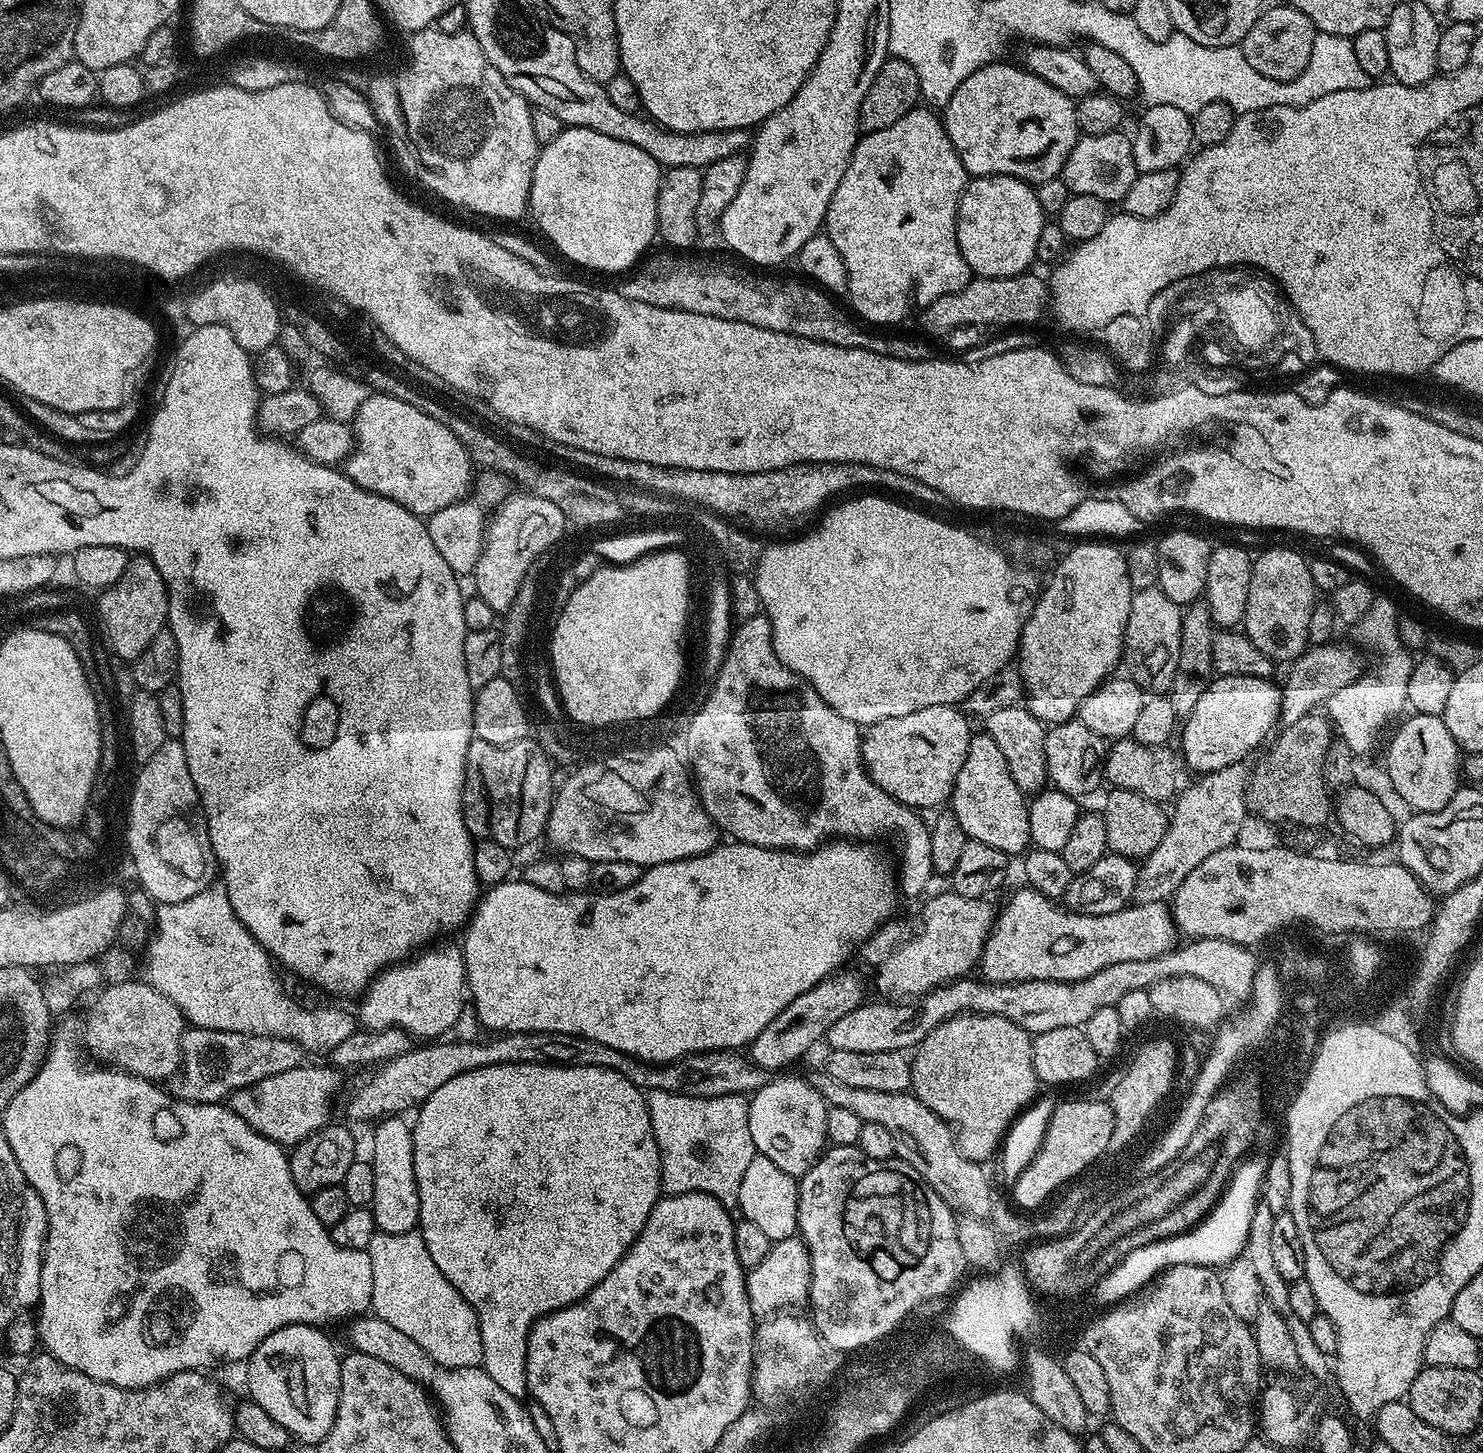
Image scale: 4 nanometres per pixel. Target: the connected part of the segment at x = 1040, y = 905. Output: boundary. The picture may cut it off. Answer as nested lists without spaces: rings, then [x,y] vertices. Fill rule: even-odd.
[[[1021,886],[1004,905],[999,905],[996,923],[992,933],[984,943],[980,955],[978,972],[985,976],[992,986],[1005,984],[1027,984],[1038,980],[1047,980],[1053,984],[1058,982],[1078,982],[1082,978],[1090,978],[1090,974],[1098,974],[1098,970],[1106,970],[1106,966],[1114,966],[1114,962],[1138,962],[1158,958],[1171,948],[1177,947],[1178,929],[1176,919],[1172,917],[1171,907],[1165,901],[1149,904],[1129,903],[1117,912],[1091,916],[1088,913],[1069,911],[1064,906],[1057,906],[1051,899],[1038,893],[1029,886]]]

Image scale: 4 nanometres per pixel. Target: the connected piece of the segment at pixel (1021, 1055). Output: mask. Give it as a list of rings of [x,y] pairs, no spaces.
[[[1001,1016],[950,1018],[926,1034],[911,1061],[911,1091],[952,1127],[962,1154],[977,1162],[997,1155],[1013,1121],[1038,1096],[1032,1036]]]

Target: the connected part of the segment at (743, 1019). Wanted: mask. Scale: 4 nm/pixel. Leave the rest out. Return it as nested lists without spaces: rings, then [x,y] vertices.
[[[837,838],[837,839],[835,839],[835,840],[833,840],[833,841],[831,841],[831,842],[829,842],[829,843],[826,843],[826,844],[821,844],[821,845],[820,845],[820,847],[818,847],[818,848],[813,848],[813,849],[812,849],[812,851],[811,851],[811,852],[789,852],[789,851],[787,851],[787,850],[785,850],[785,849],[782,849],[782,848],[763,848],[763,847],[762,847],[762,846],[750,846],[750,845],[749,845],[749,844],[742,844],[742,843],[739,843],[739,842],[727,842],[727,843],[728,843],[728,844],[724,844],[724,842],[720,842],[720,843],[717,843],[717,845],[716,845],[716,847],[714,847],[714,848],[711,848],[711,850],[710,850],[710,851],[708,851],[708,852],[707,852],[707,853],[706,853],[706,854],[702,854],[702,855],[701,855],[701,856],[695,856],[695,857],[694,857],[694,858],[682,858],[682,859],[681,859],[681,860],[675,860],[675,861],[674,861],[674,862],[662,862],[662,863],[661,863],[661,864],[653,864],[653,865],[651,865],[651,866],[648,866],[648,867],[645,867],[645,868],[644,868],[644,869],[643,869],[643,871],[641,871],[641,874],[640,874],[640,877],[639,877],[639,878],[638,878],[638,882],[634,882],[634,886],[630,886],[630,887],[629,887],[629,888],[627,888],[627,889],[626,889],[626,890],[622,890],[622,891],[621,891],[621,892],[606,892],[606,893],[603,893],[603,894],[589,894],[589,893],[588,893],[588,892],[568,892],[568,893],[567,893],[567,894],[561,894],[561,895],[556,895],[556,894],[554,894],[554,893],[548,893],[548,892],[547,892],[547,891],[546,891],[546,890],[542,890],[542,889],[539,889],[539,888],[538,888],[538,886],[534,886],[534,885],[532,885],[532,884],[530,884],[530,883],[528,883],[528,882],[527,882],[527,881],[525,881],[525,880],[524,880],[524,879],[523,879],[523,878],[509,878],[509,879],[507,879],[507,880],[505,880],[505,881],[504,881],[504,883],[503,883],[503,884],[493,884],[493,885],[491,885],[491,887],[489,887],[489,888],[488,888],[488,889],[487,889],[487,891],[485,891],[485,892],[484,892],[484,893],[483,893],[483,895],[481,895],[481,897],[480,897],[480,899],[479,899],[479,901],[478,901],[478,903],[477,903],[477,905],[476,905],[476,907],[475,907],[475,909],[474,909],[474,911],[473,911],[473,913],[472,913],[472,915],[471,915],[471,917],[470,917],[470,919],[469,919],[469,921],[468,921],[468,923],[467,923],[467,925],[466,925],[466,927],[465,927],[465,928],[464,928],[464,929],[463,929],[463,932],[464,932],[464,931],[465,931],[465,932],[464,932],[464,944],[463,944],[463,943],[462,943],[462,951],[463,951],[463,955],[464,955],[464,964],[465,964],[465,974],[466,974],[466,976],[467,976],[467,991],[468,991],[468,992],[469,992],[469,993],[470,993],[470,1004],[471,1004],[471,1007],[472,1007],[472,1004],[473,1004],[473,1006],[474,1006],[474,1007],[476,1007],[476,1016],[477,1016],[477,1018],[478,1018],[478,1019],[480,1019],[480,1024],[481,1024],[481,1026],[482,1026],[482,1027],[484,1027],[484,1028],[489,1028],[489,1030],[490,1030],[490,1031],[489,1031],[489,1033],[492,1033],[492,1034],[503,1034],[503,1033],[505,1033],[505,1032],[553,1032],[553,1033],[554,1033],[554,1034],[570,1034],[570,1035],[571,1035],[571,1036],[581,1036],[581,1037],[582,1037],[582,1038],[590,1038],[590,1039],[591,1039],[591,1040],[593,1040],[593,1041],[594,1041],[594,1042],[602,1042],[602,1046],[610,1046],[610,1047],[611,1047],[611,1048],[613,1048],[613,1049],[614,1049],[614,1050],[618,1050],[618,1051],[619,1051],[619,1052],[625,1052],[625,1053],[626,1053],[626,1054],[627,1054],[627,1055],[628,1055],[628,1056],[633,1056],[633,1057],[634,1057],[634,1059],[636,1059],[636,1060],[639,1060],[639,1061],[640,1061],[640,1063],[642,1063],[642,1064],[651,1064],[651,1065],[653,1065],[653,1066],[663,1066],[663,1065],[665,1065],[665,1064],[670,1064],[670,1063],[672,1063],[672,1061],[673,1061],[673,1060],[680,1060],[680,1059],[681,1059],[681,1058],[683,1058],[683,1057],[684,1057],[684,1056],[692,1056],[692,1055],[693,1055],[693,1054],[695,1054],[695,1052],[727,1052],[727,1051],[729,1051],[729,1050],[744,1050],[744,1049],[747,1049],[747,1048],[748,1048],[748,1047],[749,1047],[749,1045],[751,1045],[751,1042],[752,1042],[752,1040],[753,1040],[753,1039],[754,1039],[754,1038],[758,1038],[758,1034],[762,1034],[762,1030],[766,1030],[766,1026],[770,1026],[770,1022],[774,1022],[774,1018],[778,1018],[778,1014],[782,1014],[782,1010],[786,1010],[786,1006],[790,1006],[790,1002],[794,1002],[794,998],[798,998],[798,994],[806,994],[806,990],[810,990],[810,989],[811,989],[811,988],[813,988],[813,987],[814,987],[814,986],[818,986],[818,985],[819,985],[819,984],[820,984],[820,983],[821,983],[821,982],[823,982],[823,980],[827,980],[827,979],[828,979],[828,977],[829,977],[829,976],[831,976],[831,975],[833,975],[833,973],[835,973],[835,972],[836,972],[836,971],[837,971],[837,970],[840,970],[840,969],[843,969],[843,968],[844,968],[844,967],[845,967],[845,964],[844,964],[844,959],[846,959],[846,958],[847,958],[847,956],[848,956],[848,955],[850,955],[850,954],[851,954],[851,952],[852,952],[852,950],[853,950],[853,949],[854,949],[854,948],[855,948],[855,946],[856,946],[856,949],[857,949],[857,946],[860,946],[860,945],[863,945],[863,943],[864,943],[864,941],[866,941],[866,940],[869,940],[869,938],[870,938],[870,937],[872,937],[872,936],[873,936],[873,934],[874,934],[874,933],[875,933],[875,932],[876,932],[876,931],[878,931],[878,929],[879,929],[879,928],[883,928],[883,927],[884,927],[884,925],[885,925],[885,924],[887,924],[887,923],[889,923],[889,921],[891,921],[891,920],[892,920],[892,919],[893,919],[893,917],[892,917],[892,911],[894,911],[894,910],[895,910],[895,908],[896,908],[896,896],[897,896],[897,897],[898,897],[898,876],[897,876],[897,873],[896,873],[896,872],[895,872],[895,871],[894,871],[894,868],[893,868],[893,865],[892,865],[892,868],[891,868],[891,866],[890,866],[890,865],[888,865],[888,864],[887,864],[887,862],[886,862],[886,861],[884,861],[884,860],[883,860],[883,858],[882,858],[882,857],[880,857],[880,856],[879,856],[879,854],[878,854],[878,853],[876,853],[876,852],[875,852],[875,850],[874,850],[874,849],[872,849],[872,848],[871,848],[871,846],[870,846],[870,845],[868,845],[868,844],[871,844],[871,843],[868,843],[868,842],[853,842],[853,841],[852,841],[852,840],[851,840],[851,839],[848,839],[848,838]]]

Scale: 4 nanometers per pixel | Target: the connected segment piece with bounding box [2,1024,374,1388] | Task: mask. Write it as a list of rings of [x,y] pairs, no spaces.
[[[64,1024],[55,1029],[50,1037],[48,1046],[48,1056],[44,1059],[44,1064],[34,1074],[34,1078],[6,1106],[2,1113],[2,1130],[6,1134],[6,1142],[10,1142],[10,1150],[14,1150],[14,1158],[18,1158],[18,1166],[29,1180],[30,1186],[37,1191],[42,1198],[42,1204],[45,1207],[46,1218],[48,1219],[48,1235],[45,1238],[44,1253],[41,1260],[41,1292],[38,1303],[38,1340],[42,1345],[43,1351],[47,1355],[58,1358],[71,1368],[77,1368],[82,1374],[94,1378],[98,1382],[113,1384],[119,1388],[149,1388],[152,1384],[159,1384],[161,1380],[170,1378],[179,1372],[194,1372],[197,1370],[212,1370],[219,1364],[232,1364],[235,1360],[240,1362],[247,1361],[256,1349],[274,1330],[282,1330],[291,1324],[311,1324],[313,1326],[328,1326],[335,1320],[351,1321],[353,1318],[367,1313],[372,1306],[372,1291],[374,1290],[374,1270],[370,1267],[370,1254],[362,1249],[343,1248],[334,1242],[329,1225],[318,1222],[317,1216],[312,1209],[311,1199],[298,1186],[294,1186],[294,1178],[290,1178],[290,1162],[288,1161],[289,1153],[281,1145],[276,1144],[270,1138],[258,1134],[238,1114],[234,1114],[231,1107],[219,1104],[195,1104],[189,1100],[178,1100],[172,1095],[171,1091],[164,1092],[159,1083],[151,1080],[144,1080],[140,1076],[135,1076],[129,1072],[121,1072],[119,1068],[111,1066],[101,1066],[99,1063],[84,1064],[81,1060],[82,1053],[82,1036],[77,1033],[70,1025]]]

